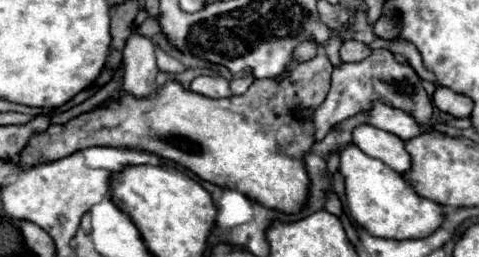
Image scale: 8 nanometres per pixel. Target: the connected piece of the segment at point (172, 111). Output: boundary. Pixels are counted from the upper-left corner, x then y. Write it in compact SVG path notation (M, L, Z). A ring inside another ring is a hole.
M319 53L279 77L255 79L249 91L235 99L209 99L185 91L175 81L169 81L147 99L135 99L121 91L119 103L109 103L107 107L71 119L67 125L51 125L45 133L33 135L19 155L19 165L31 167L41 161L61 159L93 145L123 149L139 147L187 167L209 183L235 189L263 207L295 215L309 199L305 155L311 151L315 139L311 121L297 121L293 117L293 107L317 107L329 91L331 69L333 65L329 59ZM281 129L285 131L283 141L279 139Z

